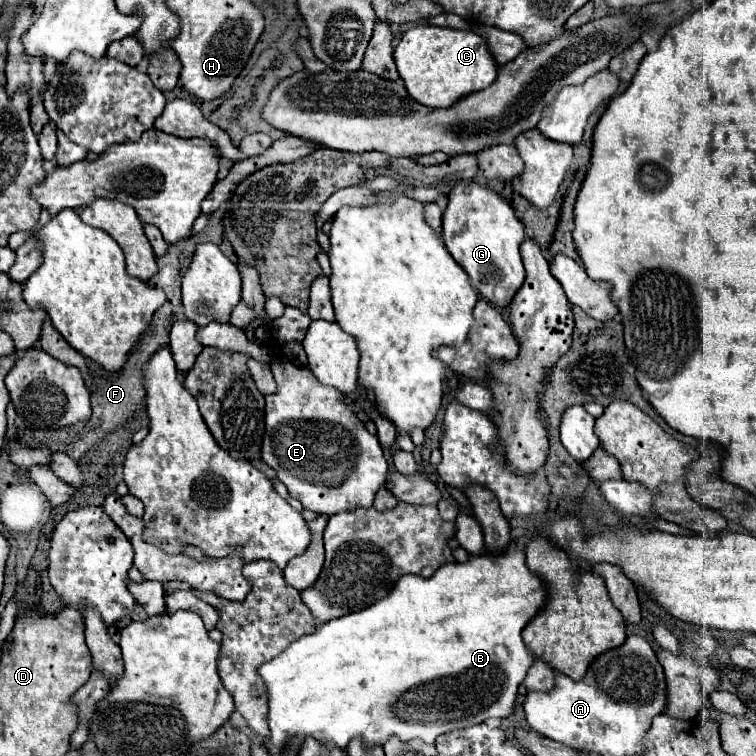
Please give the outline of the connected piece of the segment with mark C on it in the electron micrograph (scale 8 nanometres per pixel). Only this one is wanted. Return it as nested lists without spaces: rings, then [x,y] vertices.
[[[416,25],[410,31],[406,31],[394,51],[394,61],[396,61],[400,77],[406,83],[408,95],[416,99],[420,105],[426,105],[432,109],[448,107],[456,103],[460,97],[486,89],[496,79],[496,73],[498,73],[496,61],[492,53],[488,51],[486,39],[482,39],[480,35],[468,29],[450,29],[450,27],[434,27],[434,25]]]

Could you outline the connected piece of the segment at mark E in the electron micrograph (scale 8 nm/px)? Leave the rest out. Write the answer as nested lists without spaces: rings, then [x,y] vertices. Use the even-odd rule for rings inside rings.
[[[270,341],[270,345],[268,345],[268,351],[272,353],[272,359],[274,359],[274,363],[272,363],[272,373],[274,373],[274,379],[276,379],[276,383],[278,383],[278,391],[276,391],[274,395],[268,395],[268,397],[266,397],[266,433],[264,433],[264,443],[262,443],[262,451],[260,451],[260,453],[262,453],[262,461],[264,461],[268,467],[272,467],[272,469],[276,471],[276,477],[286,485],[290,497],[298,499],[304,509],[310,509],[310,511],[320,513],[320,515],[336,515],[336,513],[340,513],[340,511],[352,511],[352,509],[356,509],[356,507],[372,507],[374,495],[376,495],[376,491],[378,491],[380,487],[384,487],[384,483],[386,483],[386,473],[388,473],[388,463],[386,463],[386,459],[384,459],[382,447],[380,447],[380,443],[378,443],[378,437],[372,435],[372,433],[368,433],[366,427],[364,427],[364,423],[354,415],[354,411],[352,411],[346,403],[340,401],[340,391],[336,391],[334,387],[326,387],[326,385],[318,383],[318,379],[312,375],[310,369],[298,367],[298,365],[290,363],[290,361],[282,355],[280,347],[274,345],[272,341]]]

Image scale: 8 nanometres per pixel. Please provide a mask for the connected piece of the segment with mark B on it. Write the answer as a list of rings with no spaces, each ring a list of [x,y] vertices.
[[[520,537],[520,539],[512,541],[512,547],[508,547],[508,551],[504,551],[504,555],[488,555],[488,551],[484,551],[484,555],[472,555],[464,563],[446,563],[444,567],[440,567],[440,571],[436,571],[436,575],[432,575],[428,579],[418,577],[418,575],[400,577],[396,587],[386,595],[386,599],[376,601],[374,605],[370,605],[364,611],[356,611],[356,613],[332,619],[332,621],[320,625],[316,633],[304,635],[304,637],[292,641],[280,655],[276,655],[272,661],[264,663],[258,669],[264,683],[268,685],[268,707],[270,707],[270,713],[268,713],[270,737],[268,737],[268,741],[262,739],[262,743],[266,747],[284,749],[284,745],[292,737],[304,739],[308,735],[312,735],[320,743],[334,743],[340,749],[346,749],[346,745],[354,737],[364,739],[368,745],[384,745],[384,741],[392,735],[398,735],[402,741],[422,739],[426,743],[434,743],[434,739],[442,733],[466,729],[466,727],[484,723],[490,717],[500,717],[500,719],[510,717],[516,707],[518,685],[524,681],[530,665],[534,663],[532,655],[528,653],[528,649],[522,643],[520,633],[530,623],[530,619],[534,619],[542,611],[542,607],[546,605],[546,599],[548,599],[544,581],[536,573],[532,573],[526,565],[524,549],[526,549],[528,541],[530,541],[528,537]]]

